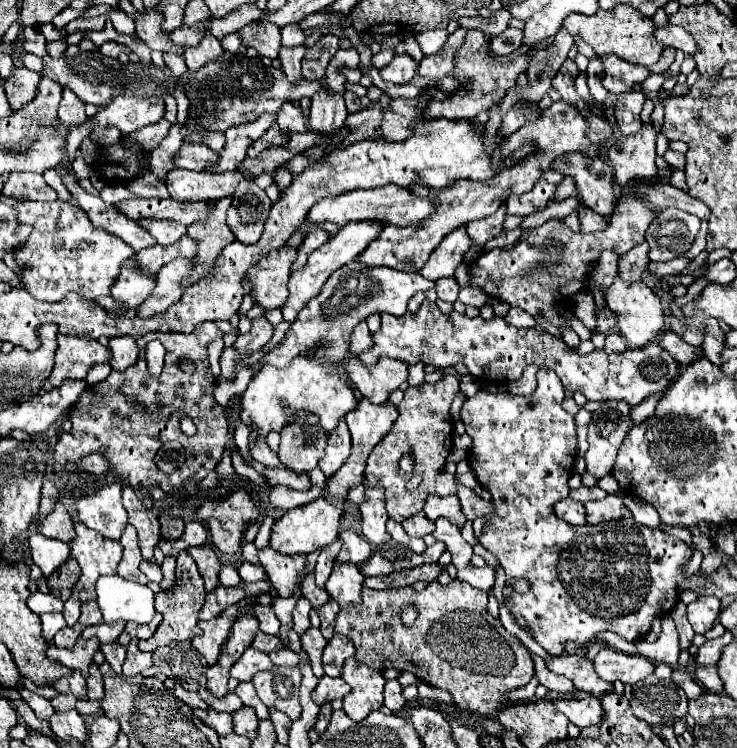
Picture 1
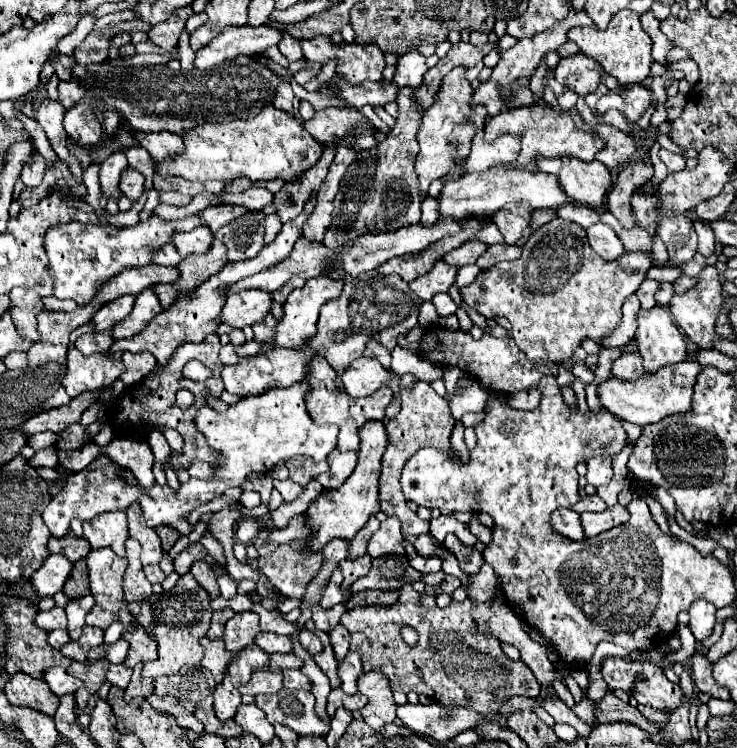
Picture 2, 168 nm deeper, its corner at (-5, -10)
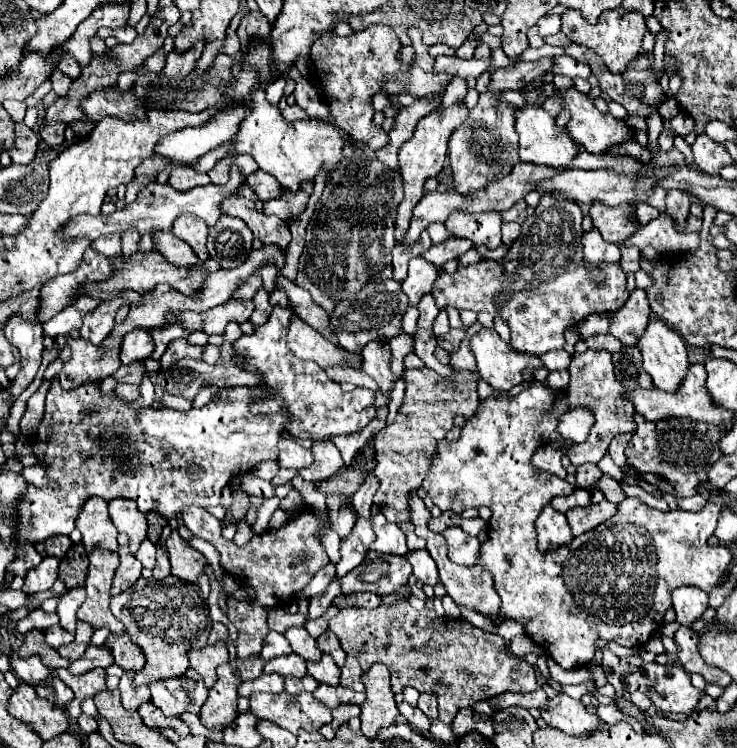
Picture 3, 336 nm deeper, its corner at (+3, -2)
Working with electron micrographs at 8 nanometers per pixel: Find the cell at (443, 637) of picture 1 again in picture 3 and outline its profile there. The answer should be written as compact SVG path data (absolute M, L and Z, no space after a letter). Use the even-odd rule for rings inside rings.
M408 601L390 605L390 607L380 605L380 607L376 607L376 611L360 611L356 607L340 609L340 613L334 619L330 619L328 629L338 637L346 655L358 659L358 663L364 671L368 671L374 663L388 665L388 669L392 673L392 691L394 693L402 693L402 689L408 685L416 687L418 691L436 693L442 723L452 723L458 709L472 707L472 703L476 703L476 701L484 701L484 699L490 699L490 697L506 693L506 691L526 693L526 691L538 689L536 669L530 663L526 663L524 659L506 655L504 639L500 635L486 633L484 629L474 627L464 619L438 617L434 611L416 611L410 607Z

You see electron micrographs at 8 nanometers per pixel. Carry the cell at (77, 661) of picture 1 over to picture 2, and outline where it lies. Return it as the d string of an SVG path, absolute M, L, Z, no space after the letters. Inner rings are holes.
M94 659L94 661L86 661L86 663L72 661L72 665L66 669L70 675L74 675L74 677L78 677L78 679L84 681L84 687L74 693L76 703L80 707L86 707L88 697L94 695L100 689L100 685L102 685L102 681L106 677L108 665L110 665L108 659Z

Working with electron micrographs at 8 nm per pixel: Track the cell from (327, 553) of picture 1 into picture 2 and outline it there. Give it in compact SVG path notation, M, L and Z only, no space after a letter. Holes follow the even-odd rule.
M336 567L334 573L332 573L332 577L330 577L330 581L328 581L328 587L326 587L326 591L324 591L322 599L320 599L320 605L322 605L322 607L334 607L336 603L342 601L340 583L342 583L342 573L340 573L340 569Z

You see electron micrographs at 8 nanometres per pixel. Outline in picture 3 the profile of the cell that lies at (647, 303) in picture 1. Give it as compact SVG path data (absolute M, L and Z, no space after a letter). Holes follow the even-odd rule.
M650 319L648 333L638 343L644 359L644 371L652 377L654 387L676 393L688 373L688 355L684 339L658 319Z

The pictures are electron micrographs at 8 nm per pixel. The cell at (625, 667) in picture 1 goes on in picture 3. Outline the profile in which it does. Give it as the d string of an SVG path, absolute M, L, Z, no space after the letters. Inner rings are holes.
M606 649L604 659L602 659L602 669L606 673L608 683L616 691L626 691L626 693L642 691L642 693L646 693L652 699L652 703L656 705L656 709L660 709L664 715L668 715L668 713L692 713L692 711L696 711L698 701L704 695L704 691L696 689L690 683L690 675L686 675L686 671L682 667L676 667L676 665L644 663L636 655L632 655L632 657L616 657L614 653L610 653Z

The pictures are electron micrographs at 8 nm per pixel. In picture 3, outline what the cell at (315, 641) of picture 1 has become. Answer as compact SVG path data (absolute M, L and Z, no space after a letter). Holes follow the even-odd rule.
M322 655L320 663L308 663L308 675L312 675L318 683L332 687L340 685L340 669L336 667L336 663L332 663L332 659L328 659L328 655Z

